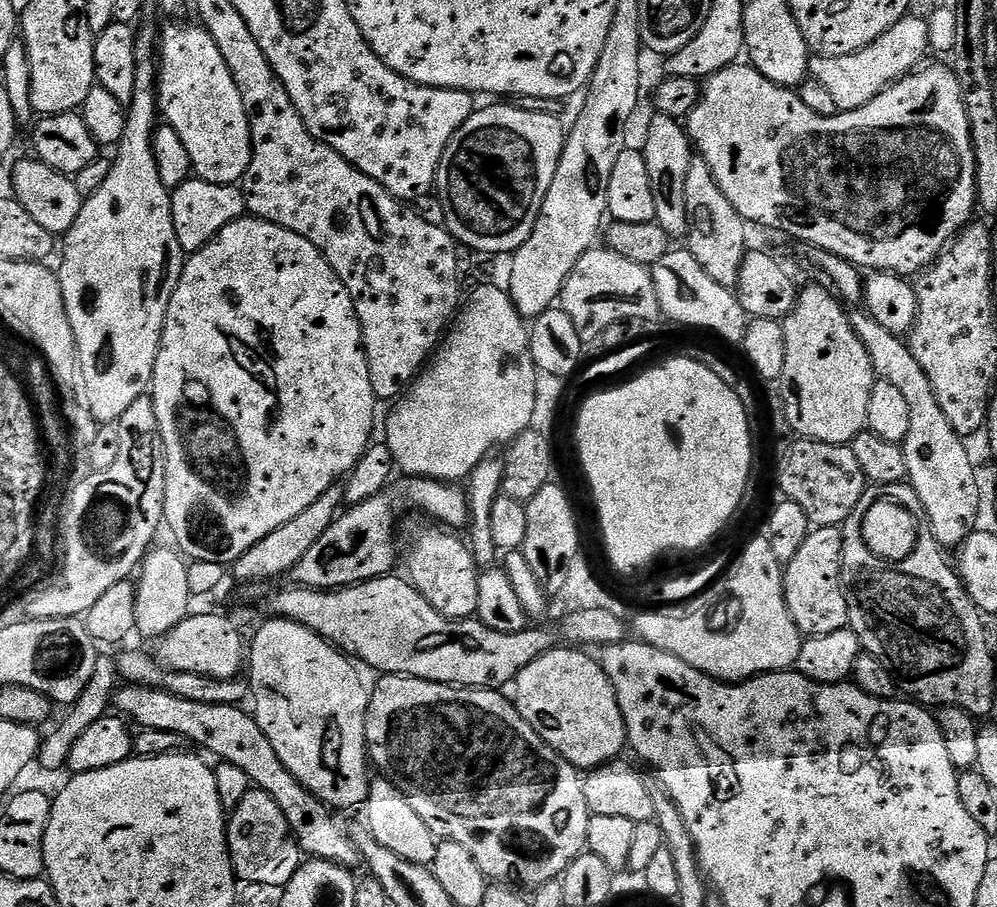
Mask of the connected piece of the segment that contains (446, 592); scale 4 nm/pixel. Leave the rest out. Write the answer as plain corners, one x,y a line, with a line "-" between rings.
444,526
424,528
408,552
407,579
424,595
426,602
452,620
467,620
480,611
480,573
471,547
455,531

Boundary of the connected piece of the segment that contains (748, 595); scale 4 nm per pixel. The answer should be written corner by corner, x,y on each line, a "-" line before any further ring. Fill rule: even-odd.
756,534
753,540
749,539
745,546
745,554
740,564
736,568
730,566
728,572
719,577
715,582
708,584
707,589
700,595
693,597
683,607
659,607
651,610
640,610
635,614
636,628
634,624
634,632
643,643
654,646
658,650
666,650
670,654
674,654
678,658
682,658
682,662
686,662
690,666
694,666
698,670
702,670
707,676
713,676
716,680
725,682
739,682
742,680
751,680
754,676
760,676
764,672
782,672
791,669
796,663
798,654
800,653
800,645
802,643
802,633
800,628
794,622
794,618
790,614
790,610
786,606
786,598
784,597
784,570
781,561
774,558
774,549
770,547
770,542
762,534

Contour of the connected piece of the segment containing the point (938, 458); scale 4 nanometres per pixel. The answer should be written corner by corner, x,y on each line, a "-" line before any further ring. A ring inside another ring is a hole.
856,311
850,316
852,329
854,334
858,334
862,346
866,346
866,354
870,354
870,362
876,369
877,377
896,387
910,410
910,430
906,430
906,438
902,445
907,483
920,499
920,505
924,507
924,514
928,518
929,526
932,527
932,536
937,544
944,550
955,549
969,532
973,531
975,524
972,523
980,512
980,484
976,481
976,468
972,465
967,450
964,449
965,441
956,433
954,426
946,422
946,414
942,414
942,406
938,406
938,398
934,398
934,386
930,386
930,378
926,378
926,370
918,366
918,358
914,358
907,343
897,333
886,330
886,326
878,323
873,316
868,315
867,311

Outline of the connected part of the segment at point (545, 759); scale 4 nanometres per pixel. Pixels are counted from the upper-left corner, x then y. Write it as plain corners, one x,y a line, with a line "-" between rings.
384,674
380,681
370,688
368,697
368,713
366,714
366,738
368,758
373,765
381,768
383,775
391,780
409,800
414,810
430,826
432,835
445,840
453,840
470,850
474,854
474,862
487,876
489,881
505,886
519,886
521,889
535,890
550,880
559,880
564,875
566,866
574,862
580,853
585,851
588,839
586,826
590,809
584,793
584,782
581,773
564,756
559,756
531,726
524,721
515,703
503,696
503,691
496,688
461,688
459,684
439,684
433,680
423,680
413,676
394,676

